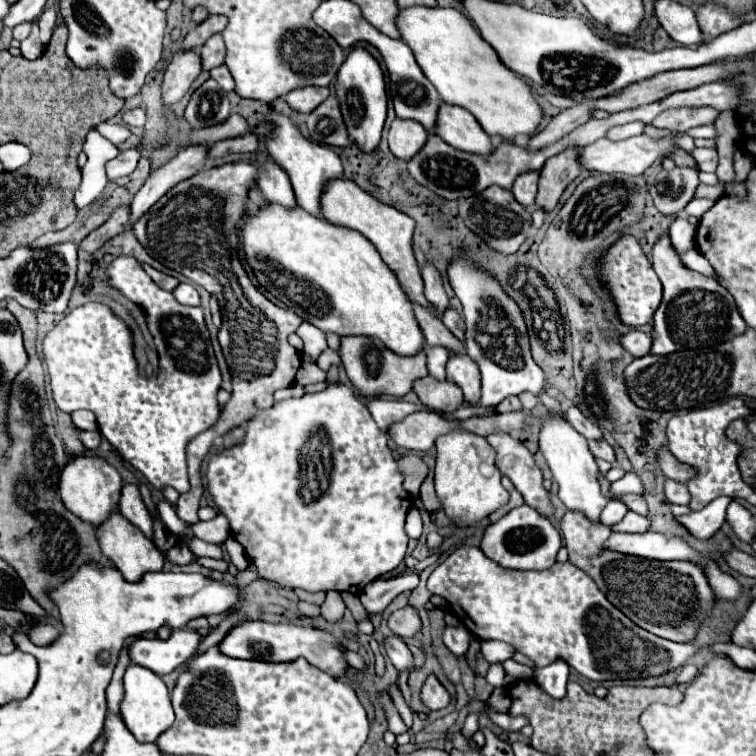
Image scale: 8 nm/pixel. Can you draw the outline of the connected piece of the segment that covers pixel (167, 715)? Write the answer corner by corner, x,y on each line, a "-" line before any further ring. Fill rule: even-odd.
129,664
123,676
123,700
121,700
121,716
129,728
129,732
139,742
155,742
159,734
163,734
175,720
175,712
171,708
169,692
163,680
153,674
149,668
143,668
139,664

